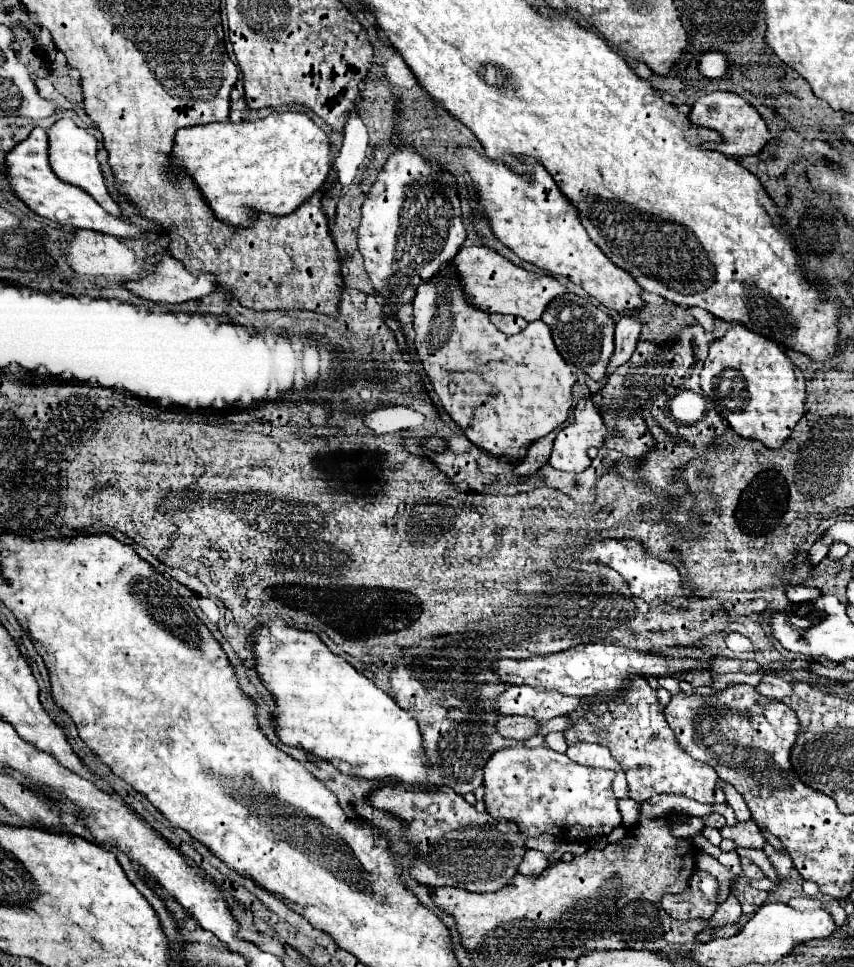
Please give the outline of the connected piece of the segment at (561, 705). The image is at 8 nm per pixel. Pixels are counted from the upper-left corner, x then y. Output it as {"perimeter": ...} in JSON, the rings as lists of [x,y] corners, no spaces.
{"perimeter":[[[509,686],[495,698],[495,710],[503,716],[519,714],[535,720],[549,720],[565,716],[581,704],[579,698],[571,698],[559,692],[537,692],[531,686]]]}

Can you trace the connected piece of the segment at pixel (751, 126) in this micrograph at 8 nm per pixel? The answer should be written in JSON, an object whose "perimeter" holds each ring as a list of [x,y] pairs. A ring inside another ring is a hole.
{"perimeter":[[[711,92],[707,96],[701,96],[693,104],[693,112],[689,114],[689,120],[697,126],[717,130],[723,136],[723,142],[711,144],[711,148],[723,152],[725,156],[733,156],[733,158],[757,154],[759,150],[763,150],[763,146],[767,144],[767,138],[771,136],[765,120],[759,116],[759,112],[751,104],[747,104],[745,98],[741,98],[735,92]]]}

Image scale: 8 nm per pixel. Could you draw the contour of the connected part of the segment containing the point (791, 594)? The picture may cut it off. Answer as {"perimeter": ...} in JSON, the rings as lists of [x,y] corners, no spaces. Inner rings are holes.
{"perimeter":[[[787,584],[787,586],[785,586],[785,592],[787,592],[787,598],[789,598],[791,602],[801,602],[801,600],[819,598],[819,590],[807,588],[807,586],[799,586],[799,584]]]}

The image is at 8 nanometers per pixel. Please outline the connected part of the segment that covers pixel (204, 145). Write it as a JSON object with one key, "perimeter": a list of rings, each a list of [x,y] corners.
{"perimeter":[[[303,112],[271,114],[257,122],[213,122],[181,128],[173,140],[171,166],[189,174],[215,218],[241,228],[249,226],[249,210],[273,216],[287,216],[319,190],[331,170],[331,144],[325,132]]]}

